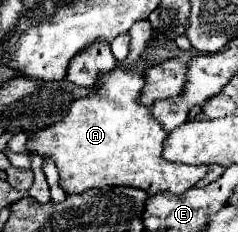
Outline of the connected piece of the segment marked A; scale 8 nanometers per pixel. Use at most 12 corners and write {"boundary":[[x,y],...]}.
{"boundary":[[116,66],[26,142],[66,194],[186,192],[208,166],[162,158],[168,134]]}

